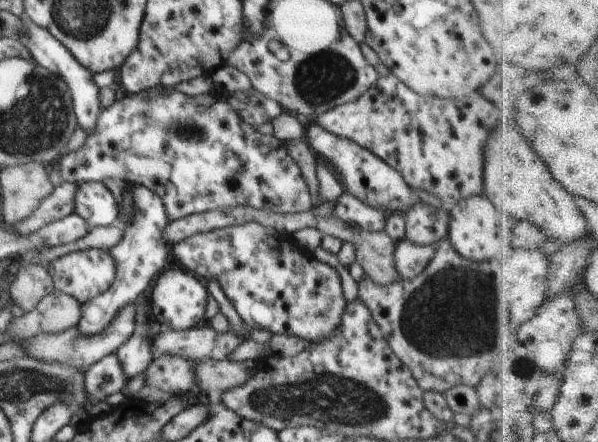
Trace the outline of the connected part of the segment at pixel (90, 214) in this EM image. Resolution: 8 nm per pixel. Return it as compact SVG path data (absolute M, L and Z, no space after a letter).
M86 181L77 185L74 212L95 226L108 226L119 216L119 207L112 192L102 181Z

